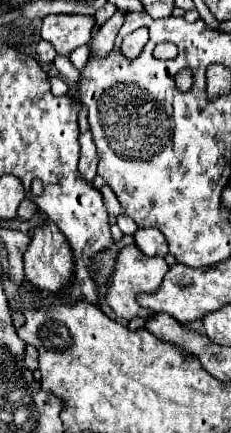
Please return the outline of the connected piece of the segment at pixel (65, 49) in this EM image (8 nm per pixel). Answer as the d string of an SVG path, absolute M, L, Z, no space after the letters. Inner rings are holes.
M47 16L43 18L41 38L51 42L57 54L71 54L89 42L93 24L91 16Z

